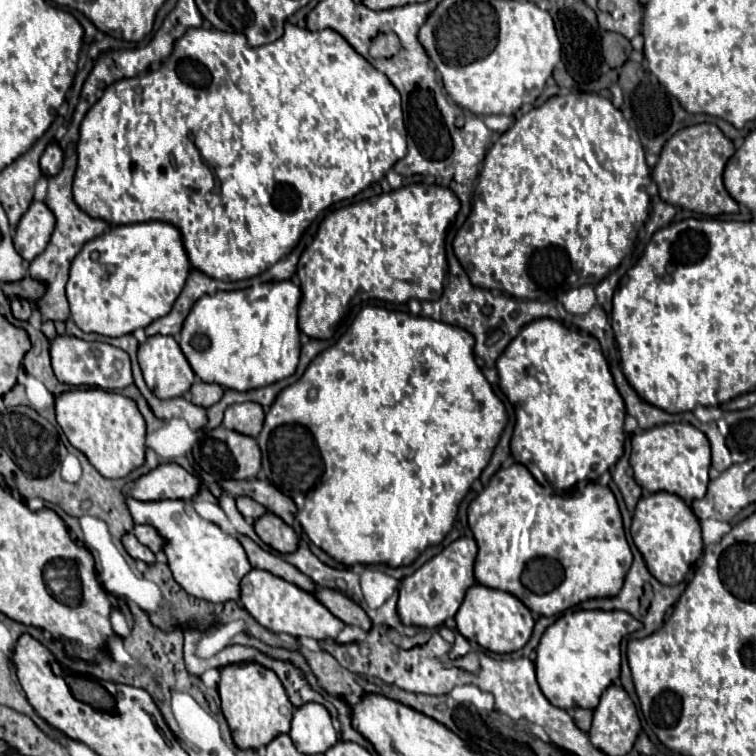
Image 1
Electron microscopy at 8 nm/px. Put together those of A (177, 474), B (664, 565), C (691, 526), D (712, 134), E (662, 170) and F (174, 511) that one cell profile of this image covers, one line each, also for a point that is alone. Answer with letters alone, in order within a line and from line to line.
A
B C
D E
F

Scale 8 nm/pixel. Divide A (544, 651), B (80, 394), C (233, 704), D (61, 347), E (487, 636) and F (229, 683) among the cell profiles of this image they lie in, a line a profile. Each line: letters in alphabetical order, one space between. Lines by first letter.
A
B
C F
D
E

